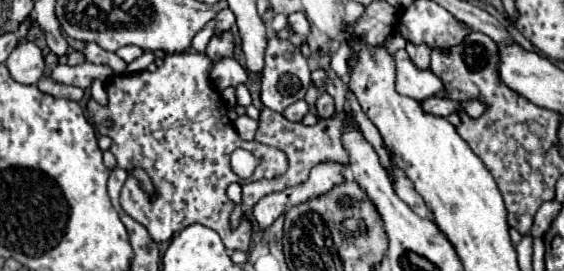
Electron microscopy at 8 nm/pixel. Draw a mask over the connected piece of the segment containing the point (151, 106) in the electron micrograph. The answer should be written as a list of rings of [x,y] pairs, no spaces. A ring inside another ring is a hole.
[[[181,52],[181,54],[169,54],[163,60],[163,66],[159,66],[155,72],[141,72],[141,74],[121,74],[115,76],[109,86],[109,106],[99,106],[95,100],[87,102],[87,114],[91,122],[95,124],[97,132],[103,136],[109,136],[113,140],[111,152],[117,158],[117,164],[125,170],[131,168],[145,168],[153,186],[155,186],[155,198],[151,204],[141,204],[141,186],[135,178],[127,178],[123,190],[121,190],[121,208],[139,224],[143,224],[151,238],[155,242],[171,240],[177,232],[191,224],[203,224],[213,228],[225,248],[229,250],[247,250],[251,242],[251,230],[253,226],[249,220],[241,220],[237,230],[229,228],[229,214],[233,212],[233,202],[227,198],[225,190],[231,182],[255,182],[261,178],[273,178],[275,174],[283,174],[287,170],[287,156],[281,150],[275,150],[273,146],[263,146],[261,142],[247,142],[241,140],[237,130],[233,128],[231,120],[227,118],[227,104],[219,96],[217,90],[213,90],[207,74],[211,70],[213,62],[205,54],[193,54],[193,52]],[[235,148],[249,150],[259,158],[259,166],[255,168],[253,176],[247,180],[241,180],[229,164],[229,156]]]

